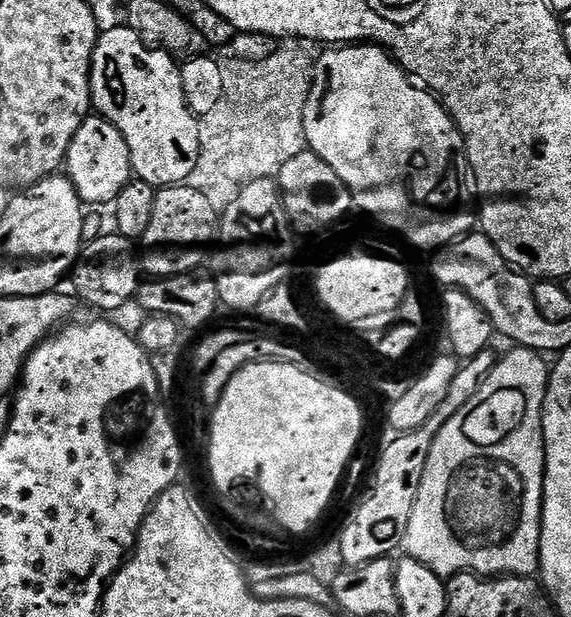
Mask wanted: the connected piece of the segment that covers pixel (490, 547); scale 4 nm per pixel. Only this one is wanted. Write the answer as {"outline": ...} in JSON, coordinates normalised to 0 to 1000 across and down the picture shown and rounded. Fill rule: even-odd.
{"outline":[[[902,561],[890,577],[876,575],[867,587],[867,596],[849,613],[842,632],[779,684],[758,716],[751,733],[751,749],[730,794],[730,814],[723,820],[723,833],[716,840],[716,853],[709,859],[709,872],[702,883],[704,893],[715,903],[764,927],[767,934],[788,937],[804,934],[811,927],[828,927],[848,937],[872,937],[877,934],[912,934],[930,937],[944,927],[944,880],[951,857],[951,763],[954,762],[954,723],[951,720],[951,653],[958,643],[958,618],[961,614],[961,590],[953,579],[928,564]]]}

